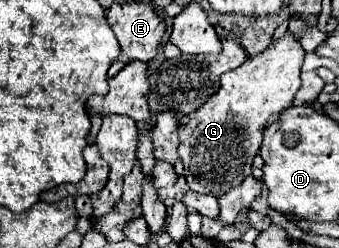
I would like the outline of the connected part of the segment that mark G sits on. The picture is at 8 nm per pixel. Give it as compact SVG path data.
M285 32L283 38L271 42L267 46L267 50L263 50L261 54L255 54L255 56L247 58L247 62L241 64L239 68L235 68L227 74L221 74L221 86L219 86L217 94L213 94L199 110L181 118L179 156L183 160L183 174L185 174L191 190L201 192L201 194L221 196L227 190L231 190L233 186L239 186L239 182L243 182L243 178L247 178L251 174L251 162L261 148L265 128L273 120L279 118L281 110L285 110L293 104L293 98L295 98L297 90L301 88L303 58L305 58L305 52L303 52L303 46L299 44L299 34Z

